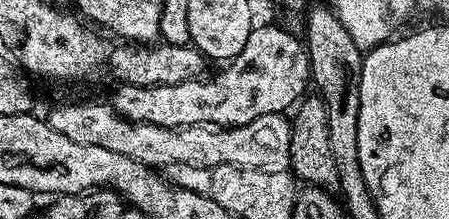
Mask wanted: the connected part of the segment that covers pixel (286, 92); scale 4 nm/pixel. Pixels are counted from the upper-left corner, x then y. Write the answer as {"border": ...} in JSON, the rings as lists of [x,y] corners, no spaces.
{"border":[[[261,24],[254,25],[247,36],[247,42],[243,46],[243,50],[238,55],[232,58],[232,61],[228,63],[217,75],[207,79],[205,82],[202,80],[194,80],[189,82],[183,82],[179,84],[159,84],[158,86],[130,86],[126,84],[118,85],[117,91],[113,94],[113,100],[111,100],[111,107],[125,118],[129,122],[146,122],[147,124],[155,124],[156,126],[162,126],[163,128],[171,128],[172,130],[178,130],[180,126],[203,126],[207,125],[211,128],[227,127],[239,127],[243,124],[251,124],[251,120],[255,120],[259,116],[271,116],[272,114],[285,114],[290,108],[296,107],[300,103],[303,95],[306,93],[305,85],[308,87],[311,82],[311,75],[309,72],[309,52],[305,49],[304,41],[297,39],[287,30],[284,30],[281,26],[261,26]]]}

